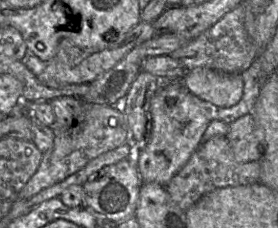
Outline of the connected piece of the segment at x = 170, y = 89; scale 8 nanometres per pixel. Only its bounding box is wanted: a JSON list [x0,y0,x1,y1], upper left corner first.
[132,81,217,186]

